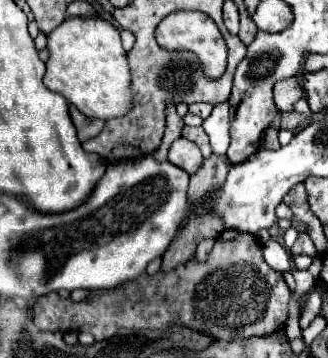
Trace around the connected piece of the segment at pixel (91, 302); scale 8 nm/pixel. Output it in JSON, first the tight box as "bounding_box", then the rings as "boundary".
{"bounding_box":[33,229,291,341],"boundary":[[[225,229],[215,247],[209,253],[207,261],[197,261],[191,257],[187,263],[177,265],[169,273],[155,273],[155,275],[139,275],[133,281],[127,281],[113,289],[95,289],[89,291],[89,297],[83,301],[61,299],[57,293],[47,293],[39,297],[33,305],[33,321],[41,331],[87,331],[97,341],[105,341],[117,333],[117,329],[163,329],[165,325],[185,325],[201,333],[215,335],[217,339],[233,341],[233,339],[247,339],[247,337],[265,337],[279,331],[287,319],[287,303],[291,291],[279,271],[273,271],[261,253],[261,241],[251,233],[241,233],[235,229]]]}

